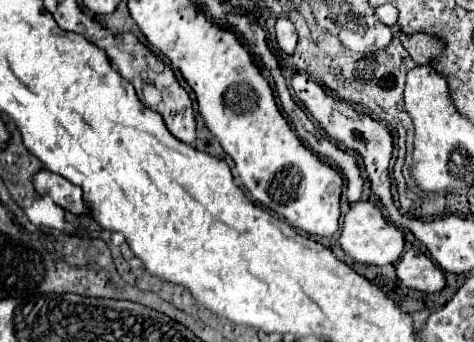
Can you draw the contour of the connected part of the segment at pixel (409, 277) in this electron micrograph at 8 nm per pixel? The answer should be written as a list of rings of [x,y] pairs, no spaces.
[[[409,249],[401,257],[397,265],[397,277],[405,287],[425,291],[425,293],[437,293],[445,287],[443,271],[439,271],[431,263],[431,259],[417,249]]]

